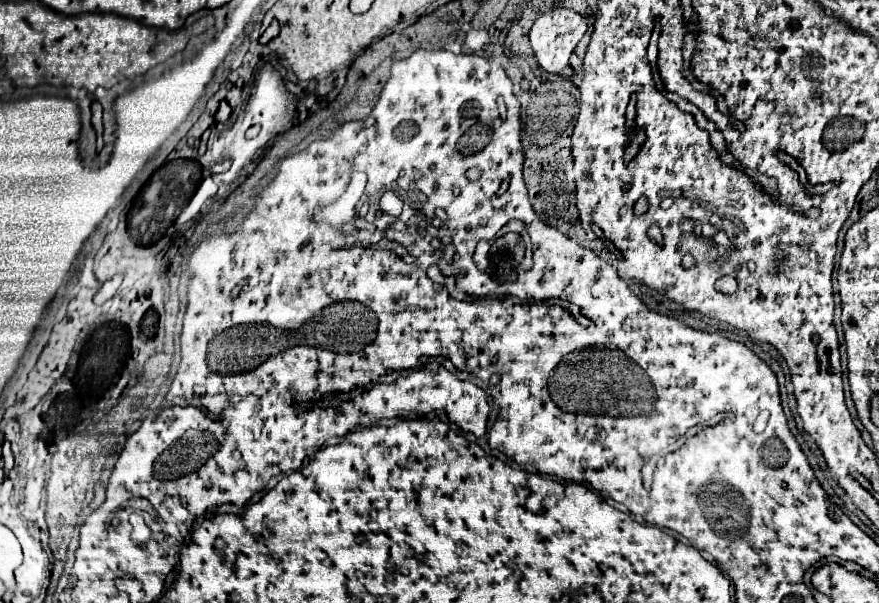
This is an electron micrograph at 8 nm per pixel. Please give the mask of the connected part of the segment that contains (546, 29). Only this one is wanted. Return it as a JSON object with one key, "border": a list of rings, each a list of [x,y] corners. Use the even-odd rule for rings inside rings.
{"border":[[[554,9],[536,19],[530,29],[530,45],[538,65],[548,73],[560,73],[586,33],[586,19],[572,9]]]}

